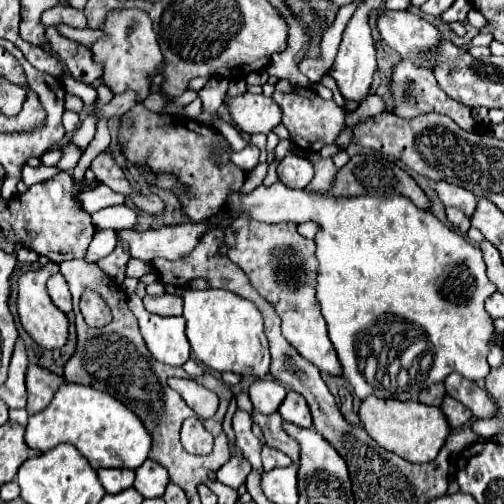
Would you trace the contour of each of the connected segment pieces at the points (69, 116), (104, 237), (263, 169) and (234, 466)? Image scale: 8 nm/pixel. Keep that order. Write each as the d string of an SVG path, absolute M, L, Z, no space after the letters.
M65 110L62 123L66 132L73 132L78 128L80 124L80 117L77 113L74 113L70 110Z
M96 230L90 246L88 246L88 254L86 260L100 260L104 256L108 256L116 246L116 232L114 230Z
M263 162L259 163L251 172L248 173L244 186L240 188L240 196L246 196L250 194L256 186L259 186L263 183L263 180L268 172L268 163Z
M232 456L218 472L218 480L230 488L238 488L246 482L246 476L250 474L250 462L244 458Z

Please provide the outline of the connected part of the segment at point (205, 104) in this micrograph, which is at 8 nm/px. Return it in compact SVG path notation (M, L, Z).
M220 76L211 77L208 84L200 90L200 99L202 100L202 114L198 116L198 120L202 124L212 126L212 116L218 112L218 108L222 106L225 93L228 90L229 80L227 78L220 78Z

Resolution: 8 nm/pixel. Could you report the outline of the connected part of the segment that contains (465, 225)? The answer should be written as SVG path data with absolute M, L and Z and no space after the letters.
M446 208L446 216L448 216L450 224L456 226L462 234L468 232L468 228L470 228L470 220L468 220L468 216L466 216L460 208Z

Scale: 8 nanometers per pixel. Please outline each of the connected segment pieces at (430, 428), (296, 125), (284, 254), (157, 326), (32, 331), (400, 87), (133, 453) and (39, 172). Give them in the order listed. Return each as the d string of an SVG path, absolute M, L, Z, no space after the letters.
M368 396L358 410L360 422L364 430L376 440L382 448L414 462L414 464L424 464L436 458L440 446L444 444L444 438L450 432L450 426L442 414L440 408L434 406L424 406L416 400L394 400L394 398L376 398Z
M280 80L276 84L276 90L272 94L274 102L282 108L282 122L290 132L290 140L302 148L304 152L316 154L320 152L324 146L334 144L334 140L338 138L338 134L344 128L344 118L346 118L346 110L340 108L336 102L326 102L322 100L312 88L298 88L292 86L290 82Z
M246 214L234 218L224 228L224 236L228 258L248 274L258 294L266 298L282 318L284 338L298 350L302 358L316 364L320 372L328 372L336 378L342 376L342 366L328 338L328 328L320 314L320 304L316 302L314 242L302 238L296 232L296 224L264 224Z
M132 294L128 296L128 306L138 318L140 332L150 354L168 366L182 366L190 358L190 344L186 340L186 320L182 316L156 316L144 310L142 300Z
M49 261L42 268L38 270L30 270L30 272L24 272L20 278L18 278L18 300L16 300L16 306L18 306L18 316L20 316L20 322L24 326L24 330L32 336L32 340L42 346L42 348L62 348L66 344L66 338L68 338L68 318L64 312L60 312L54 302L50 300L48 292L46 292L46 280L55 273L59 272L59 264Z
M400 60L396 66L394 66L394 74L392 74L392 80L390 80L390 94L394 98L394 106L392 106L392 114L400 116L400 118L416 118L420 114L428 114L428 112L438 112L438 114L446 114L450 116L456 124L460 124L464 130L468 132L484 132L484 126L478 124L474 118L472 118L472 112L468 106L448 98L444 94L444 90L438 86L434 74L424 68L424 66L418 66L410 60Z
M64 384L50 406L42 412L30 416L24 440L30 448L50 450L62 442L74 444L90 464L98 468L132 468L136 470L152 448L152 436L142 424L142 420L126 408L120 400L106 392L80 384Z
M28 164L22 168L22 182L26 184L26 186L32 186L32 184L36 184L36 182L42 182L42 180L46 180L46 176L52 176L52 174L58 174L60 170L58 168L54 168L54 166L44 166L44 164L40 164L38 168L30 168Z

